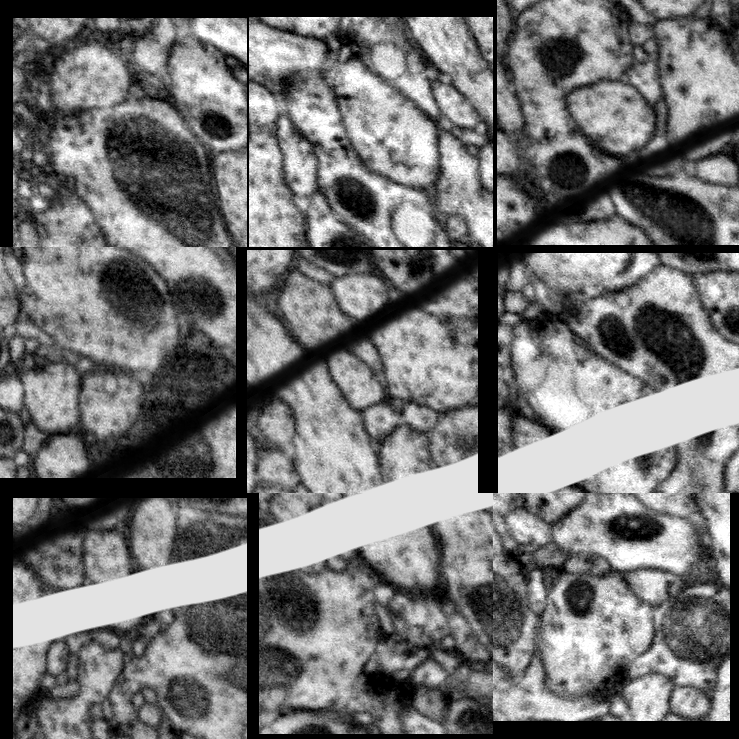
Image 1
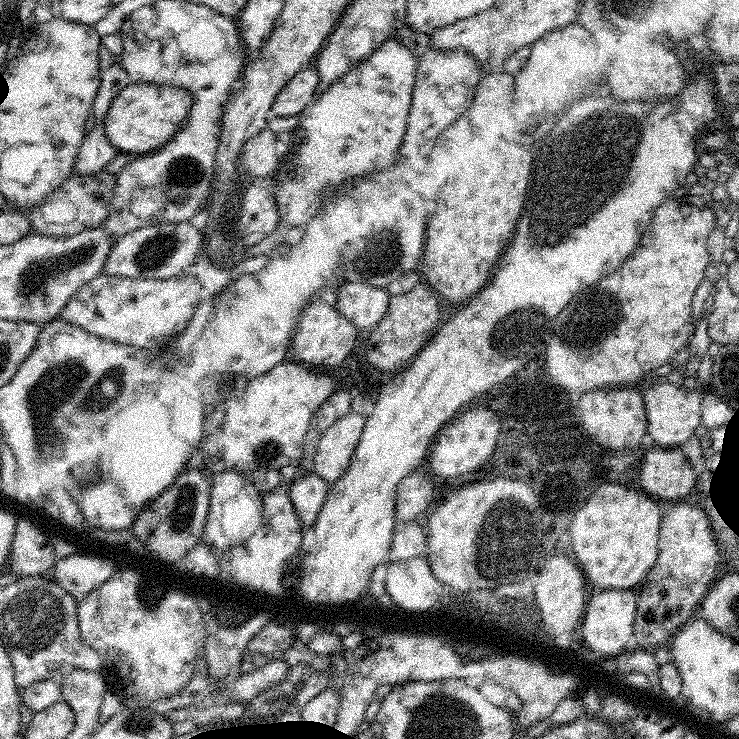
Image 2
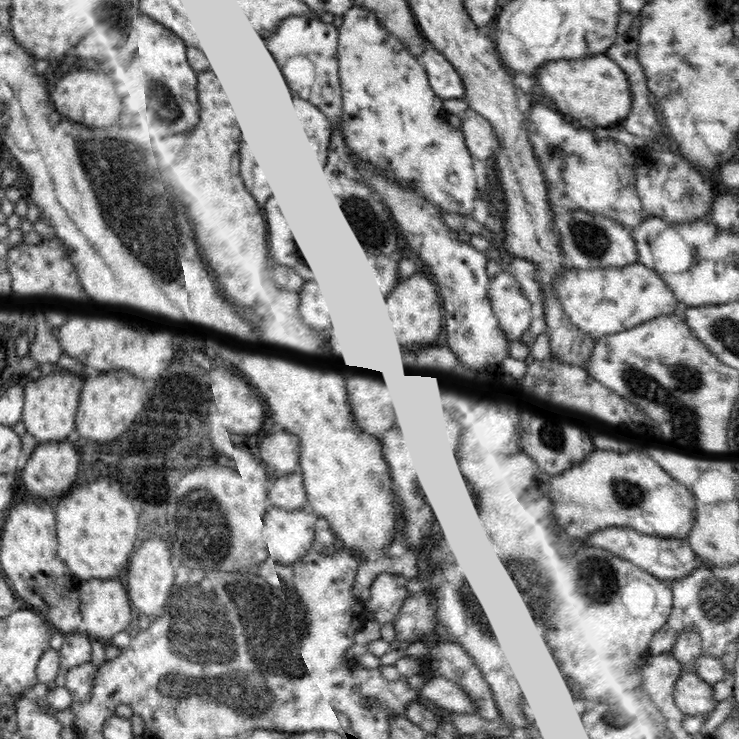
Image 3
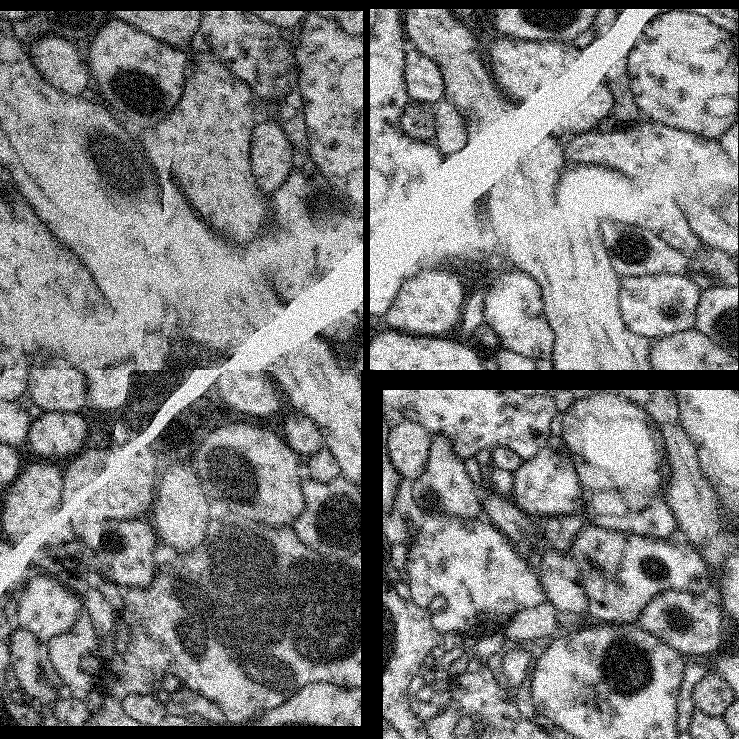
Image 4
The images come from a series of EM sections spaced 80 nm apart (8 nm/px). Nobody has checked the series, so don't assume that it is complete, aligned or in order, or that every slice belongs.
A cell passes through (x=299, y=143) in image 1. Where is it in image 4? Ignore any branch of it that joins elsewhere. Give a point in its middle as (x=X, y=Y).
(x=271, y=152)

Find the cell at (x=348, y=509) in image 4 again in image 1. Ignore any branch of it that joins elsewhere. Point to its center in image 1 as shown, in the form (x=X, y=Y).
(x=291, y=506)

